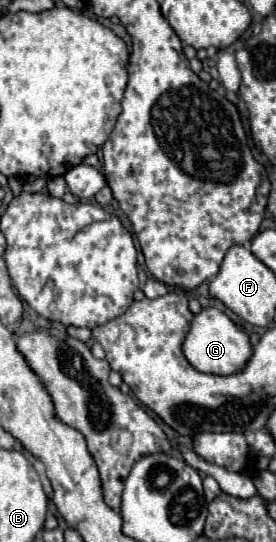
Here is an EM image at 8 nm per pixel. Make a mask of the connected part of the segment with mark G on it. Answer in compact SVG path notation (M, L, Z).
M206 307L194 315L194 319L184 335L182 351L188 359L188 363L202 373L232 375L246 365L246 361L252 355L252 345L250 345L248 337L220 309Z

